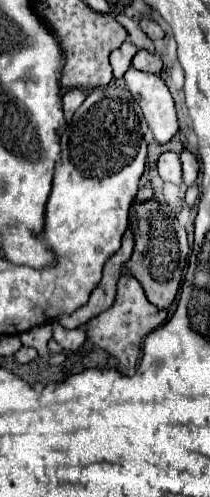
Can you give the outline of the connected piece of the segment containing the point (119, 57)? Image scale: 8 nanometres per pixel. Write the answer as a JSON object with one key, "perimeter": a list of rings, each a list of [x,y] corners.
{"perimeter":[[[127,40],[123,42],[117,50],[111,52],[111,66],[113,66],[113,76],[119,80],[131,66],[133,56],[137,54],[137,48]]]}

